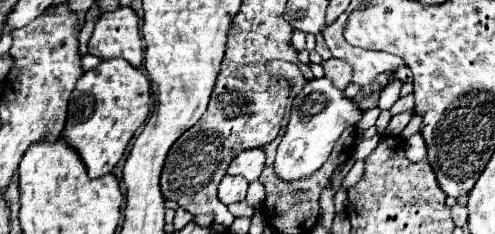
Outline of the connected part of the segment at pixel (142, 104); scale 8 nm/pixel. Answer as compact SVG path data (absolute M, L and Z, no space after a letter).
M125 59L101 61L97 69L83 73L69 99L67 123L63 127L63 139L77 151L85 163L87 175L97 179L113 171L123 157L131 137L149 117L151 93L147 77L131 67Z

